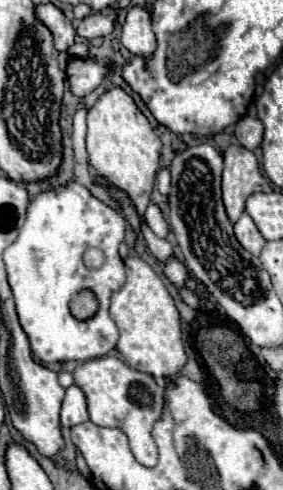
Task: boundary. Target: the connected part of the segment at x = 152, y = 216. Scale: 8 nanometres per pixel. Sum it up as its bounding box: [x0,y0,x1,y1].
[144,202,168,238]

